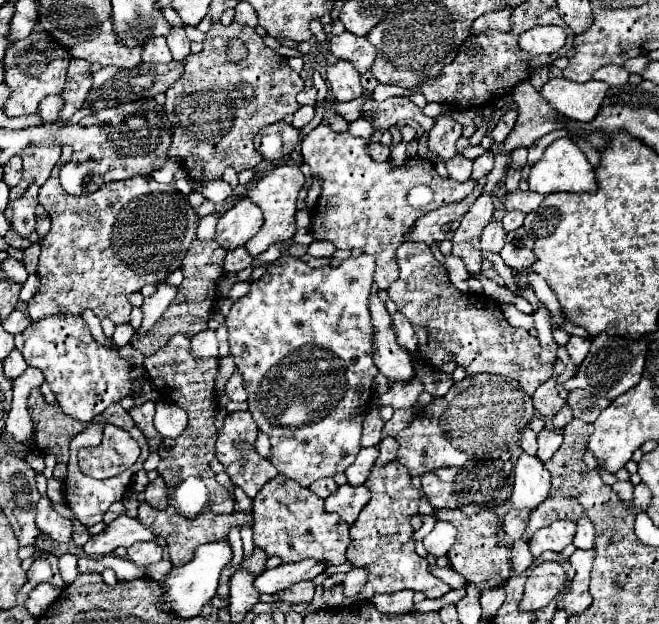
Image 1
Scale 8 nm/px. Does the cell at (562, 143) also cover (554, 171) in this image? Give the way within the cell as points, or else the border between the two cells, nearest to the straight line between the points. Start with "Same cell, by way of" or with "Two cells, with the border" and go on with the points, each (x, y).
Same cell, by way of (553, 157)

